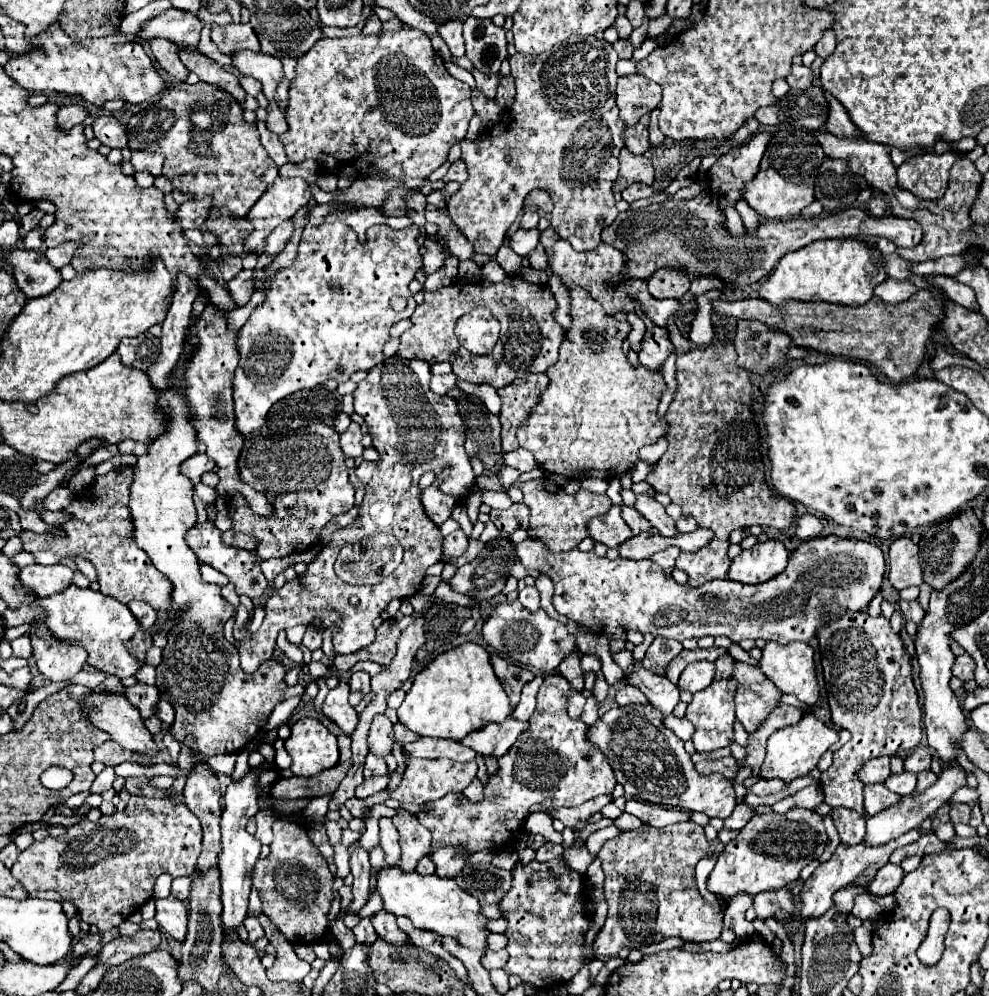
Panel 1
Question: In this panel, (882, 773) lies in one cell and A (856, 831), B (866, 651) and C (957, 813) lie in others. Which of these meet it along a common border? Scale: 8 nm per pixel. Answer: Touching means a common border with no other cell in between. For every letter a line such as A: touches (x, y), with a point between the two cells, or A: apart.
A: apart
B: touches (865, 762)
C: apart

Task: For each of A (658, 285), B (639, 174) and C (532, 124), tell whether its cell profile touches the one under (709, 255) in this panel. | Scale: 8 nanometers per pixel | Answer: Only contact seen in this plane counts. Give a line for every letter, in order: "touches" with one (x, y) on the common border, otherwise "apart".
A: touches (670, 266)
B: apart
C: touches (608, 226)

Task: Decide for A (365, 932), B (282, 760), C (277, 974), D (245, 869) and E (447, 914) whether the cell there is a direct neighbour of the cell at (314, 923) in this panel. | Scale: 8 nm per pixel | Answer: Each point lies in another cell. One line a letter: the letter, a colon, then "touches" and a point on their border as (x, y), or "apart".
A: apart
B: apart
C: touches (277, 928)
D: touches (252, 872)
E: apart

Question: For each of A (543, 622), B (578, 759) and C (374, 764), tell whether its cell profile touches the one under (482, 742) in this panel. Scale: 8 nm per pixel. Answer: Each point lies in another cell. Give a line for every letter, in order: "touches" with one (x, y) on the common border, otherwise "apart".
A: apart
B: touches (515, 742)
C: apart

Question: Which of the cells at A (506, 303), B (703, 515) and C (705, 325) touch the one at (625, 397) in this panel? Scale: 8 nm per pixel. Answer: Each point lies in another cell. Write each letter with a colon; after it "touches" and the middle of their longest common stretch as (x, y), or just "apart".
A: touches (558, 352)
B: touches (667, 426)
C: apart

